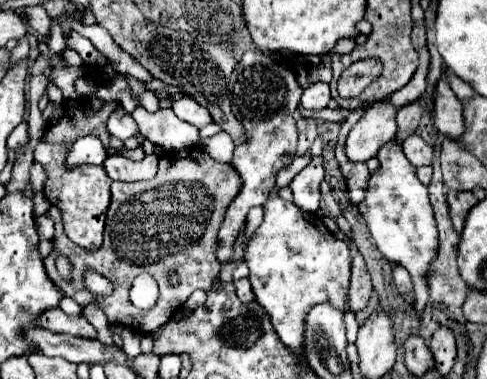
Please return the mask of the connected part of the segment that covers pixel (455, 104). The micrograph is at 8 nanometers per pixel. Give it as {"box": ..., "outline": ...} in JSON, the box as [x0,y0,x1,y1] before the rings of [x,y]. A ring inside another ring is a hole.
{"box":[432,79,464,139],"outline":[[[440,79],[434,93],[434,113],[432,123],[438,133],[460,139],[460,133],[464,133],[464,117],[462,117],[462,103],[450,89],[446,79]]]}

